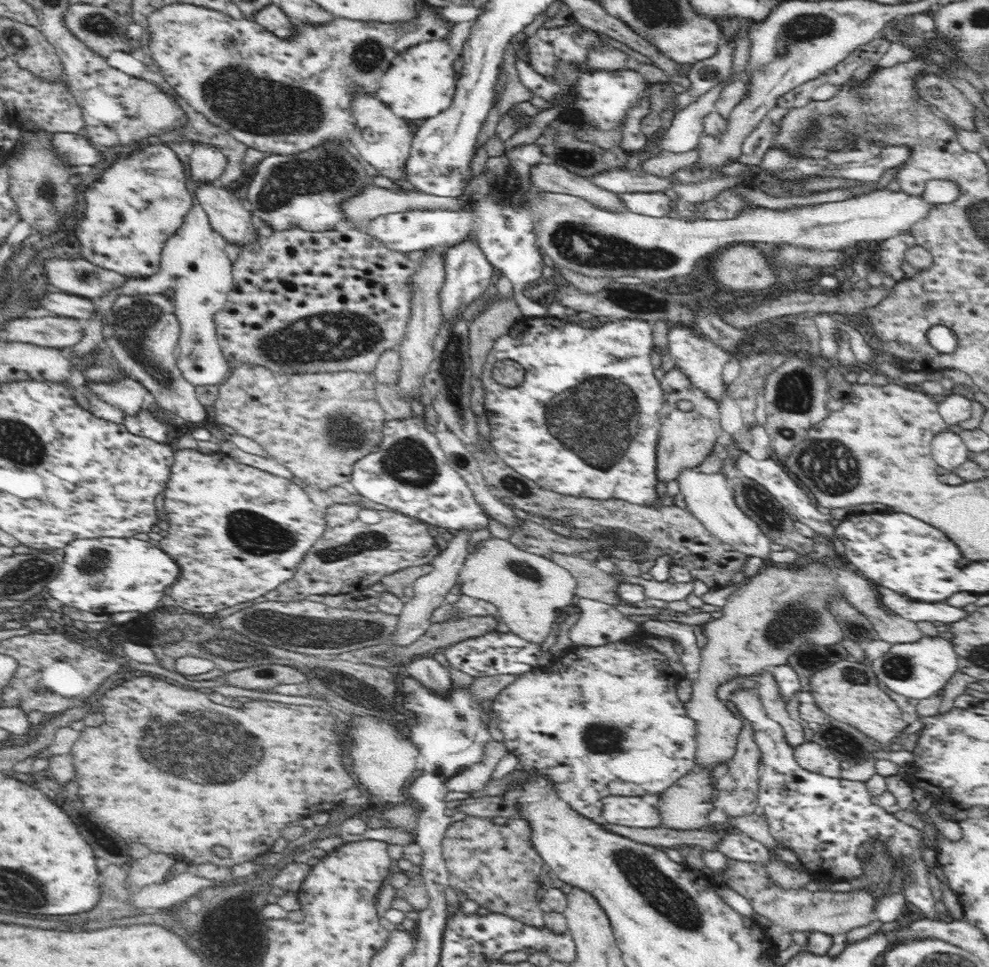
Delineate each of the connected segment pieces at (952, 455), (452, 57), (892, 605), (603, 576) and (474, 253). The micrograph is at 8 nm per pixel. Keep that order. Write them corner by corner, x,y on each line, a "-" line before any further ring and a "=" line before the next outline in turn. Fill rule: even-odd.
950,429
939,432
931,442
931,455
934,462
937,466
942,466
951,472
967,461
966,455
969,452
960,435
=
433,40
416,44
416,46
408,48
406,52
399,52
391,60
391,65
380,78
377,96
400,118
414,120
417,123
432,118
446,110
450,106
450,100
454,98
456,80
458,80
458,72
454,70
454,62
458,58
460,57
456,54
456,50
445,41
-
418,58
422,58
422,60
418,60
-
424,78
428,78
428,80
420,88
420,80
424,80
-
400,104
412,106
412,108
406,110
=
878,583
874,585
884,608
907,620
916,623
920,621
942,622
946,625
966,617
966,612
962,608
949,605
947,602
918,602
=
552,552
551,559
576,578
578,586
575,588
575,594
579,597
609,605
616,605
620,602
624,604
624,601
616,595
616,588
620,582
600,568
595,568
593,562
578,555
560,554
559,552
=
469,236
468,239
462,240
462,244
456,244
446,250
443,265
446,269
446,280
440,292
441,317
443,322
450,322
461,316
470,302
486,292
491,284
491,279
495,279
497,273
486,260
478,243

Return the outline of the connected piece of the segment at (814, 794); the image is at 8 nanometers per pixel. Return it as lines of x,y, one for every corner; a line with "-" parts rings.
734,686
729,688
729,700
734,704
732,710
752,723
757,733
757,741
761,745
761,757
764,764
761,766
758,781
758,805
764,809
771,835
782,844
785,850
795,851
798,863
802,864
812,875
826,880
838,880
840,882
850,882
854,878
860,878
864,874
862,870
862,860
857,857
857,850
866,842
881,840
885,842
885,848
892,858
892,867
895,860
902,860
902,870
904,879
901,893
906,897
906,901
913,904
924,914
926,919
940,919
935,910
935,899
932,897
930,885
928,885
928,870
922,859
922,831
914,826
905,824
896,819
894,814
888,813
883,808
881,801
872,798
866,783
847,779
835,779
815,772
810,772
794,759
794,749
787,743
782,725
772,720
763,709
760,695
756,689
735,690

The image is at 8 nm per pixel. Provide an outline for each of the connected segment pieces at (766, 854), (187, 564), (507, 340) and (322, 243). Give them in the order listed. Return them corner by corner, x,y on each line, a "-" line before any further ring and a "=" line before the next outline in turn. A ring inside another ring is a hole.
728,832
724,834
722,840
716,844
716,850
735,861
761,864
770,862
770,850
767,846
744,833
=
182,449
175,452
170,478
164,489
164,508
169,519
168,535
166,536
168,542
164,542
166,544
165,551
176,560
178,560
178,556
182,556
182,560
177,562
181,570
178,578
166,592
168,592
168,596
172,596
175,600
175,604
180,611
196,613
201,616
211,617
214,613
224,610
228,606
236,606
236,604
248,602
248,600
252,601
259,596
268,594
270,590
274,590
280,584
285,583
286,580
290,580
294,576
298,564
304,560
304,556
314,546
314,542
327,529
326,520
324,519
325,511
314,504
308,497
306,490
294,483
292,479
270,474
270,472
254,468
254,466
240,464
220,450
210,454
202,453
198,449
=
523,316
521,319
518,319
506,334
499,336
494,341
492,350
488,353
485,372
482,376
483,388
485,390
484,408
491,427
489,440
498,456
510,468
519,472
523,479
533,480
542,488
560,493
566,496
568,500
573,497
588,497
596,500
622,499
645,507
665,506
666,501
657,499
658,493
656,493
656,484
659,481
656,474
656,447
661,428
659,415
665,402
665,396
662,393
661,381
654,376
654,366
650,363
650,351
653,346
652,322
636,318
634,320
619,319
618,322
608,322
602,328
582,328
582,324
570,324
570,322
558,320
558,318
531,318
-
505,358
515,360
526,370
524,382
518,388
499,384
490,372
492,365
497,360
504,360
=
292,227
285,231
274,231
254,248
242,249
238,258
233,262
234,285
228,293
225,307
213,317
217,330
217,341
221,353
227,361
237,363
257,364
270,369
277,374
308,374
314,372
344,372
363,371
373,374
376,363
383,352
396,349
402,342
406,322
410,316
410,300
412,300
412,276
419,270
421,262
410,260
408,253
402,253
384,247
382,242
368,235
364,229
350,228
344,233
336,229
312,232
300,227

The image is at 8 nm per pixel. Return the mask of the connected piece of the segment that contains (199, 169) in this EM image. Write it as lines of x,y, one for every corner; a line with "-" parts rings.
188,143
188,149
191,183
218,183
228,163
227,152
202,143

